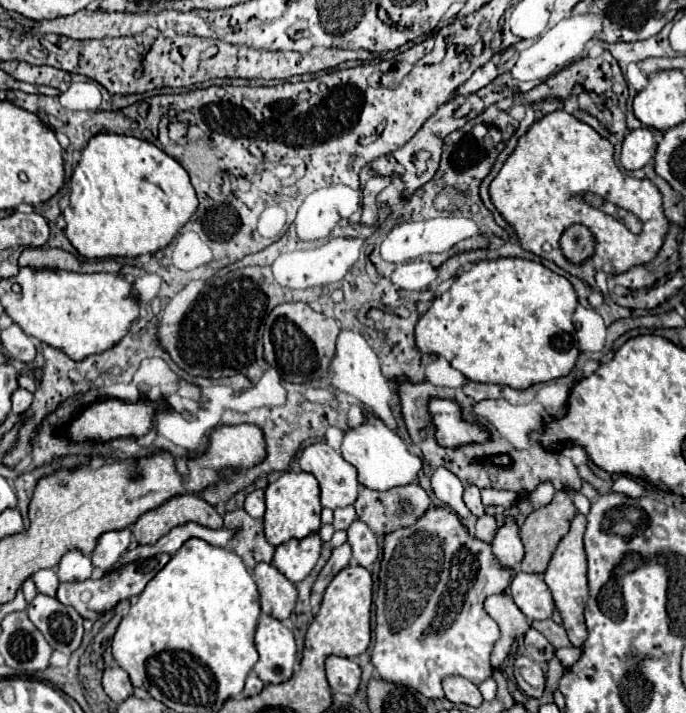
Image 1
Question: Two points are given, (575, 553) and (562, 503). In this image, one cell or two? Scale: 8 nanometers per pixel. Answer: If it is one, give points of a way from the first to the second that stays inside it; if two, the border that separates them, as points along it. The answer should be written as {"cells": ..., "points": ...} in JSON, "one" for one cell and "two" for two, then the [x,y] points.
{"cells":"two","points":[[551,560],[559,542],[569,533],[571,522],[578,513]]}

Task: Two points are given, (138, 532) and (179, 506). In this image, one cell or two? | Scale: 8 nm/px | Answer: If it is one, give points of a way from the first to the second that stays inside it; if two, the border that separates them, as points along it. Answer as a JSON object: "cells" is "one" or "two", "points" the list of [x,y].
{"cells":"one","points":[[156,519]]}

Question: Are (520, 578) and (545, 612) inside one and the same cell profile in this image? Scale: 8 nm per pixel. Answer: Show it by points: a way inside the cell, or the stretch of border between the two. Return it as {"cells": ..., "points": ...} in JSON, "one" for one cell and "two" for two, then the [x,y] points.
{"cells":"one","points":[[535,596]]}

